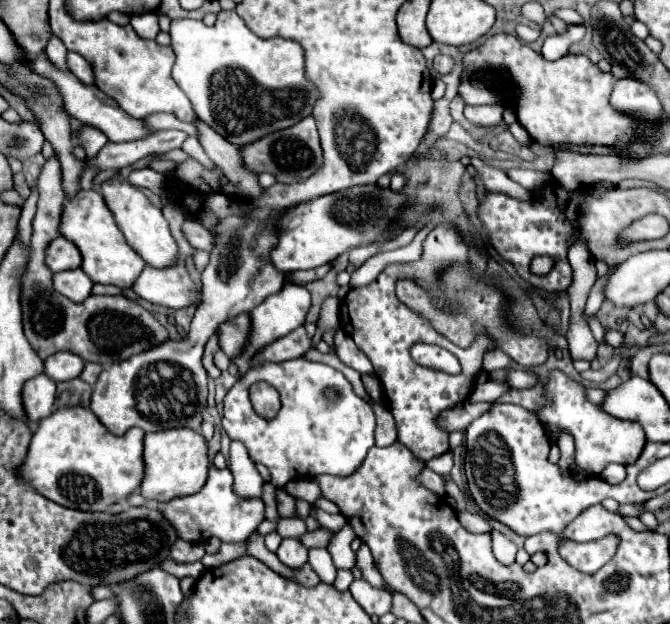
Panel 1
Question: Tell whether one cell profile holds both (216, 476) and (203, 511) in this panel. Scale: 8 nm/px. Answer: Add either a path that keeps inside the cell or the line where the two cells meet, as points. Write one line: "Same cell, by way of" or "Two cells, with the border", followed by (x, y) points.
Same cell, by way of (213, 493)

